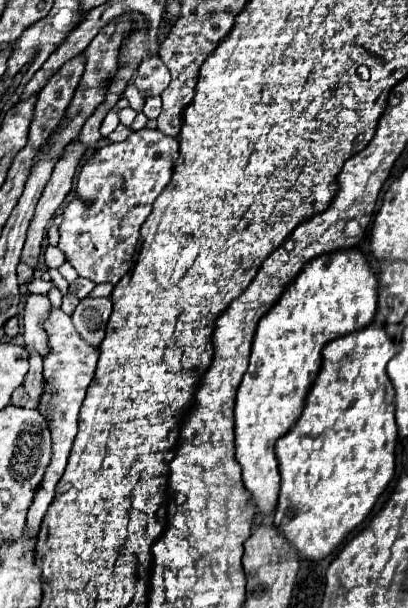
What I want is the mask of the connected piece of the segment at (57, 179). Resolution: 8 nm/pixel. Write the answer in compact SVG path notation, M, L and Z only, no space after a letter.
M73 141L73 149L69 149L69 153L65 153L65 157L61 157L61 161L57 161L57 165L51 173L51 179L43 189L43 195L35 207L35 215L29 223L25 247L21 253L21 261L25 265L29 265L31 269L37 269L39 255L41 255L41 243L43 243L47 225L51 223L57 207L65 201L67 193L71 191L75 169L77 169L81 157L85 155L85 151L87 149L79 141Z

